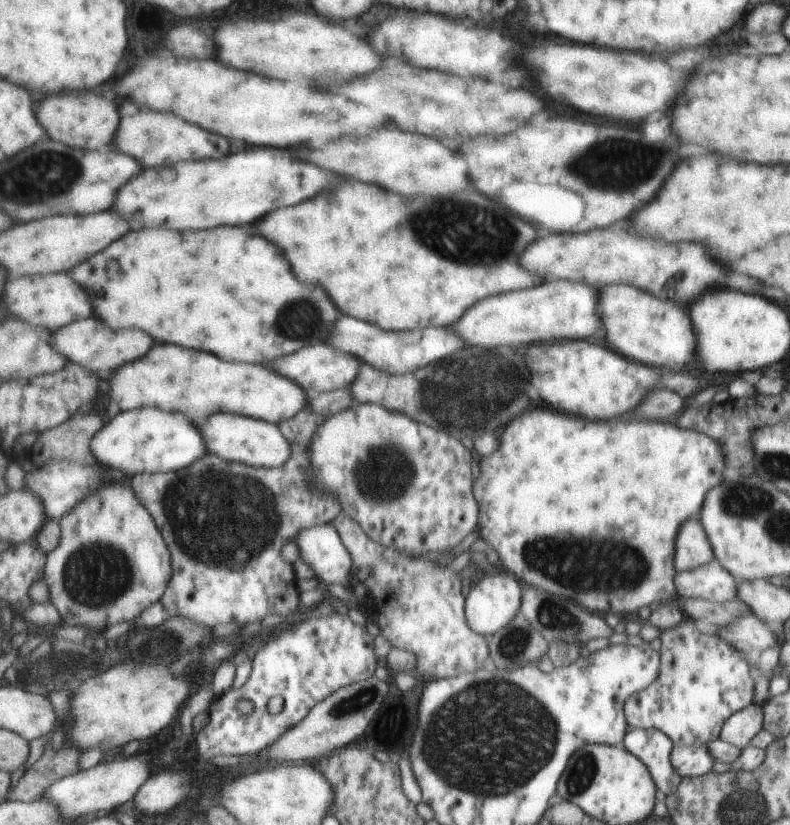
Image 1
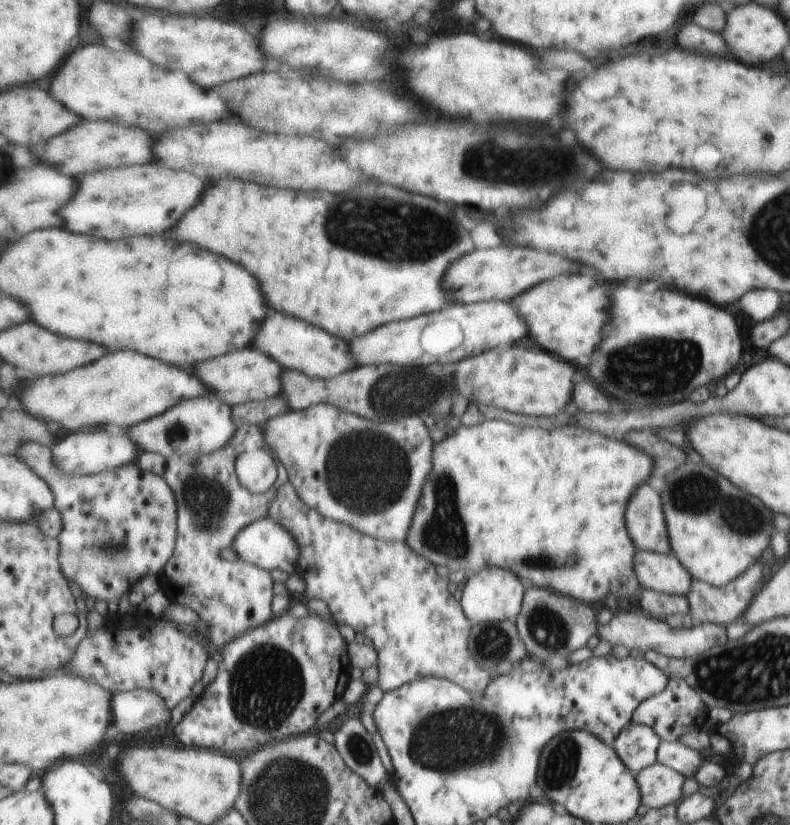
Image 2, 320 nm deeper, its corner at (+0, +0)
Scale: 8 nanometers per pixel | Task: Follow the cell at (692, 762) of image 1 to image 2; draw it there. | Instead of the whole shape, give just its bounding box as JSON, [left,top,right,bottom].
[637,763,683,809]

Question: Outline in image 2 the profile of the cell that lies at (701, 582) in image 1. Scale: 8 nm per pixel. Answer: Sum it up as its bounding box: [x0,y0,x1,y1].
[633,551,693,596]

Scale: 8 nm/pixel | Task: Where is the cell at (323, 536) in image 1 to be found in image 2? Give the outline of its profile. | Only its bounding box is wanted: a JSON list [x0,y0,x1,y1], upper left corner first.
[234,518,301,575]

